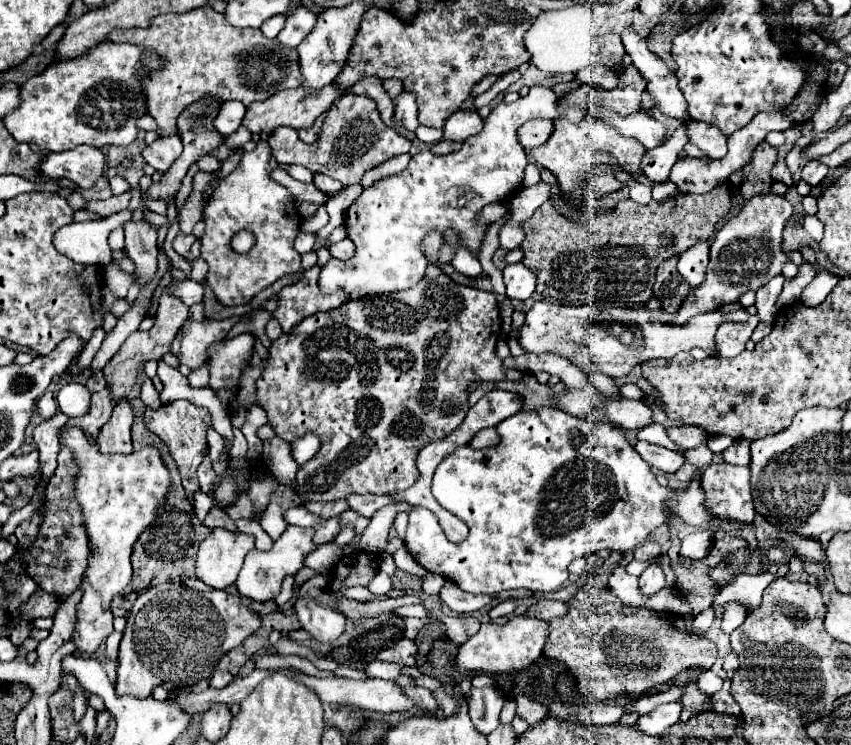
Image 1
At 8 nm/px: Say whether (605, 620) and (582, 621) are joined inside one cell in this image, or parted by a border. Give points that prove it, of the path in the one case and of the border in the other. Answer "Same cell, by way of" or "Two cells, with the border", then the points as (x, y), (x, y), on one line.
Same cell, by way of (589, 629)

